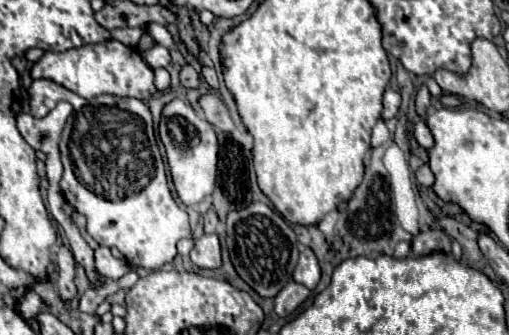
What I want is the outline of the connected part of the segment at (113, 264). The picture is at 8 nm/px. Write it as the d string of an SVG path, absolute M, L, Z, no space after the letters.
M99 246L95 250L95 266L97 266L97 270L103 276L107 276L111 280L117 280L117 278L121 278L123 274L129 272L129 266L125 262L121 262L121 260L113 258L111 256L111 250L109 248L103 248L103 246Z

